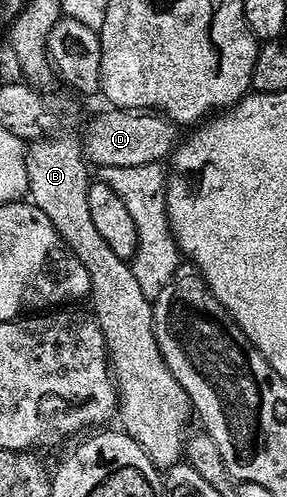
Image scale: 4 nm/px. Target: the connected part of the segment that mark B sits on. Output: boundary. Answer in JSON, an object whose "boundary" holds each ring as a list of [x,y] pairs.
{"boundary":[[[37,139],[27,146],[24,155],[24,158],[26,159],[26,175],[28,176],[27,196],[30,198],[31,204],[36,205],[42,211],[42,215],[46,215],[46,219],[50,219],[50,223],[54,223],[54,227],[58,231],[60,240],[64,242],[69,254],[71,254],[73,258],[77,257],[77,259],[80,260],[81,267],[88,272],[88,285],[92,288],[92,306],[90,306],[90,309],[95,316],[96,322],[100,324],[100,330],[104,336],[104,348],[108,350],[108,364],[116,382],[116,391],[118,394],[118,421],[121,421],[121,423],[124,424],[121,425],[123,432],[128,433],[134,440],[136,440],[136,442],[138,442],[138,444],[140,444],[140,446],[142,446],[142,448],[144,448],[148,458],[151,459],[157,467],[167,467],[177,464],[178,458],[182,453],[182,435],[180,437],[180,432],[187,427],[188,416],[191,418],[194,410],[188,401],[186,391],[182,391],[182,387],[178,381],[174,379],[174,375],[168,370],[166,363],[160,354],[160,348],[158,347],[156,336],[152,330],[151,300],[148,300],[146,295],[142,293],[141,288],[138,287],[138,282],[132,274],[131,264],[129,264],[125,258],[114,255],[114,251],[108,246],[106,239],[102,239],[102,235],[98,232],[98,227],[94,227],[94,219],[90,216],[90,201],[88,199],[88,186],[90,184],[90,176],[88,177],[88,172],[90,172],[90,169],[82,156],[81,146],[79,144],[71,145],[68,141],[48,140],[49,139]]]}

